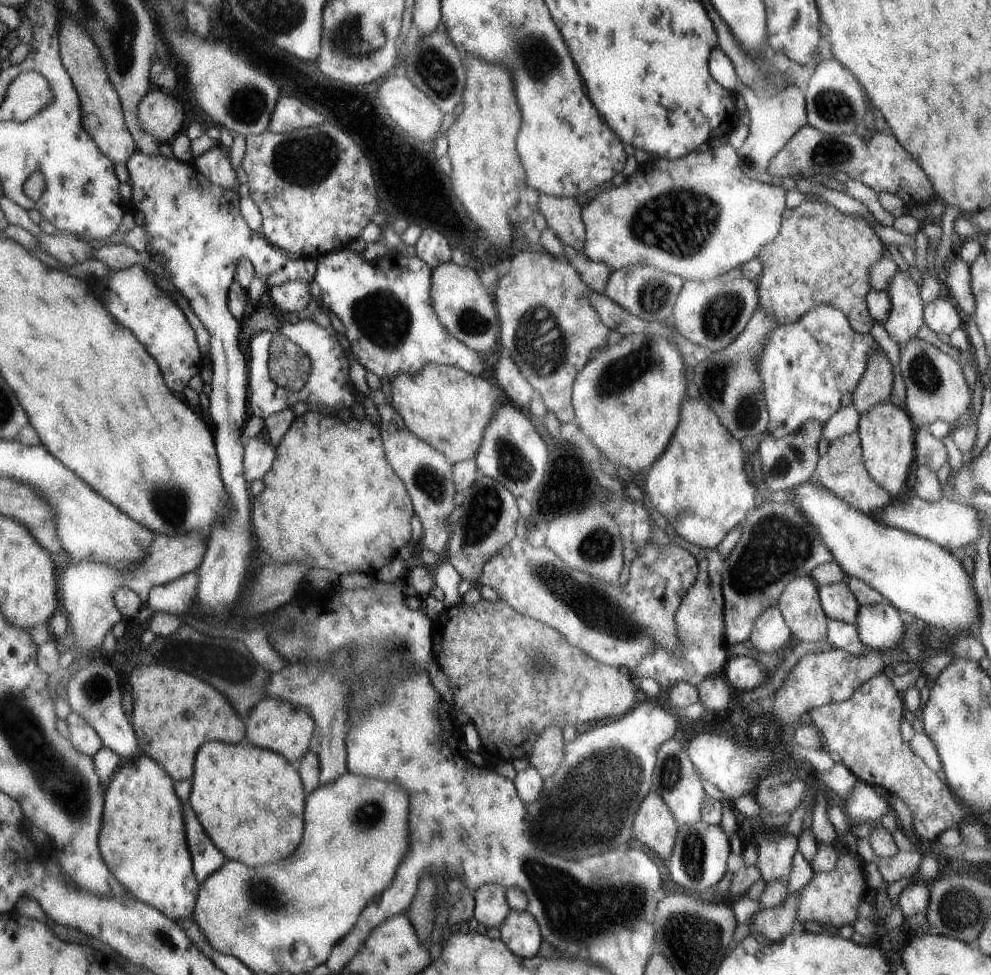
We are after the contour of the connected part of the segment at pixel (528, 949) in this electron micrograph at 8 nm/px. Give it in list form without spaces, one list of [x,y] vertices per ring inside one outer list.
[[[513,910],[503,924],[501,934],[503,941],[524,958],[538,956],[545,940],[539,920],[529,910]]]

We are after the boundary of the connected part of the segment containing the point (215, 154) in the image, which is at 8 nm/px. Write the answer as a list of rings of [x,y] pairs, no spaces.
[[[220,144],[197,157],[194,166],[212,182],[224,188],[232,188],[238,180],[228,152]]]

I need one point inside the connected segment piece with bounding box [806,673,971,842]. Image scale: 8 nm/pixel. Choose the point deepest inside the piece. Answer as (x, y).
(864, 731)

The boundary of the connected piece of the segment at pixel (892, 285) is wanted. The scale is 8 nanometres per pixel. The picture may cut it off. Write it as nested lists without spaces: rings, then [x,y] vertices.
[[[898,268],[889,280],[887,290],[892,308],[888,320],[883,324],[890,337],[902,346],[916,338],[918,329],[924,323],[923,306],[919,286],[908,272]]]

